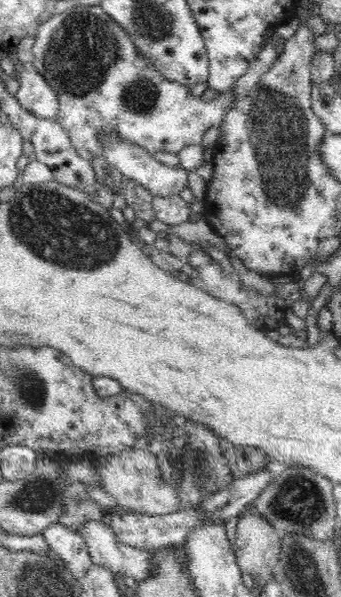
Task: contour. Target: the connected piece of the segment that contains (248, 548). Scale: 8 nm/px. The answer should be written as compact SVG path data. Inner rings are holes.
M241 515L236 524L237 564L243 572L266 580L280 562L282 537L261 515Z

